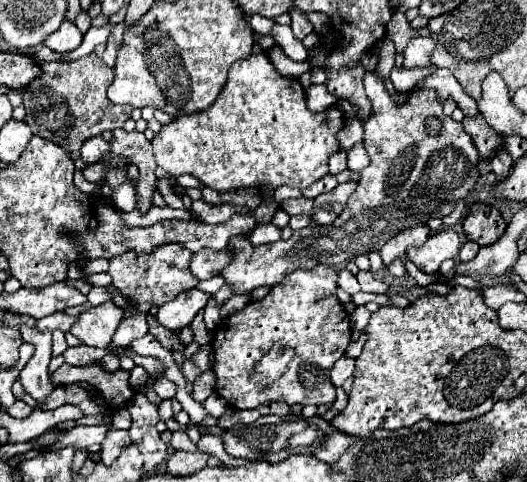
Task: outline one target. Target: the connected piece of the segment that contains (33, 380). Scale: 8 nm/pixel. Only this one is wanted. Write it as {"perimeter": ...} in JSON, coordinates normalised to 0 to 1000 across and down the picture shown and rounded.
{"perimeter":[[[40,674],[36,687],[44,695],[44,707],[66,716],[66,732],[40,766],[36,790],[66,832],[82,832],[101,811],[89,766],[97,749],[97,691],[74,691],[74,683],[55,674]]]}

